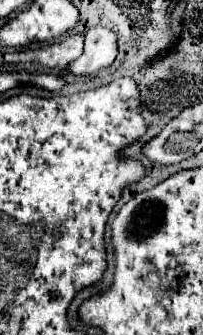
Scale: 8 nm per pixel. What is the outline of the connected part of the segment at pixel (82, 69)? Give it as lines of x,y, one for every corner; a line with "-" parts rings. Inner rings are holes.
91,27
85,33
85,51
79,59
69,63
73,75
95,75
97,71
109,67
117,55
115,33
105,27

